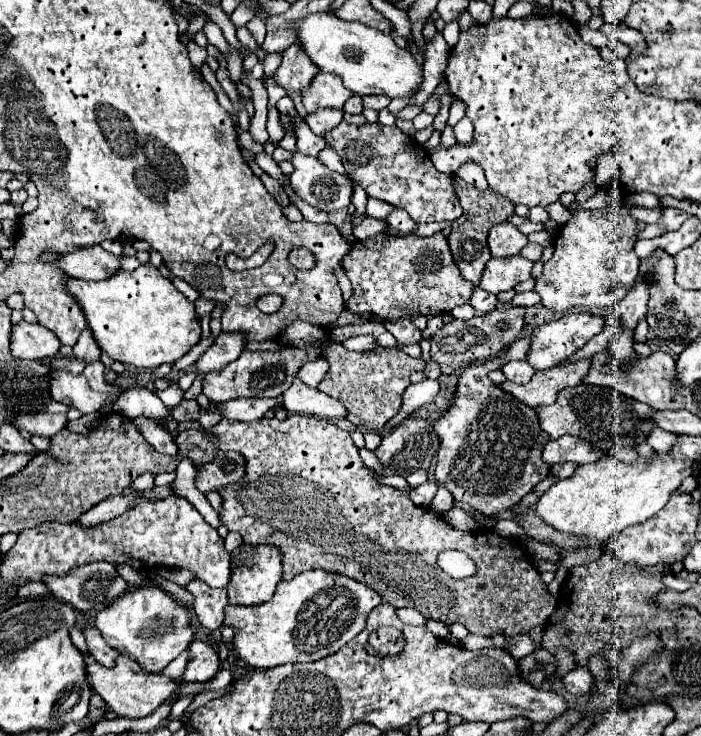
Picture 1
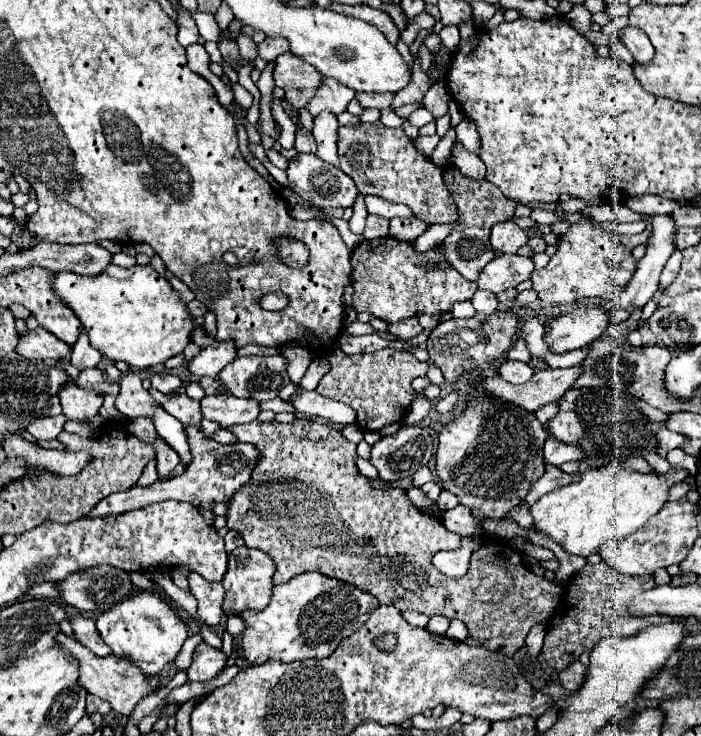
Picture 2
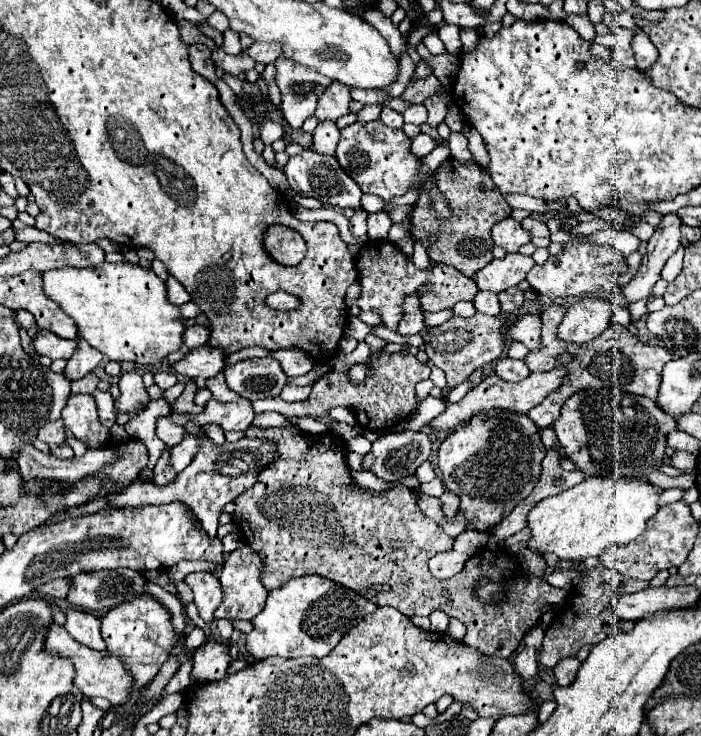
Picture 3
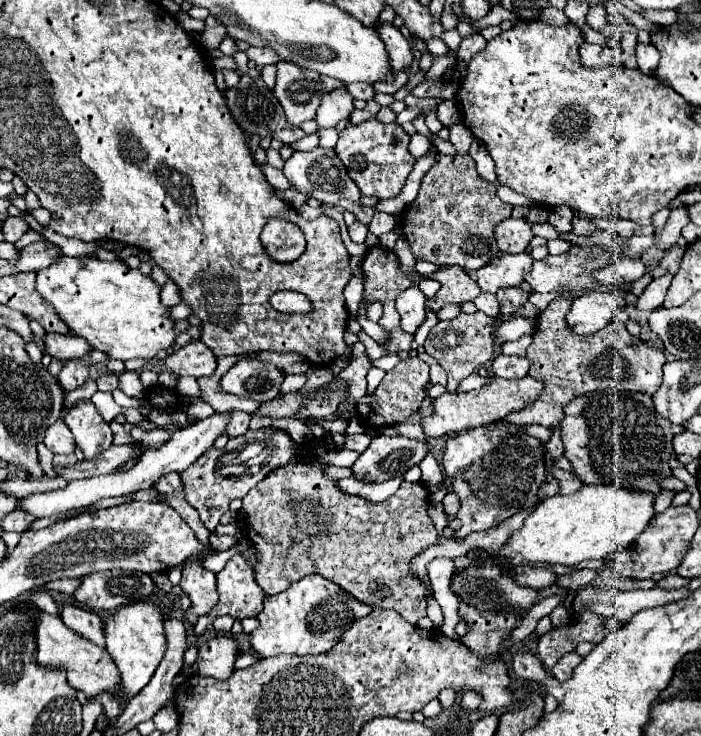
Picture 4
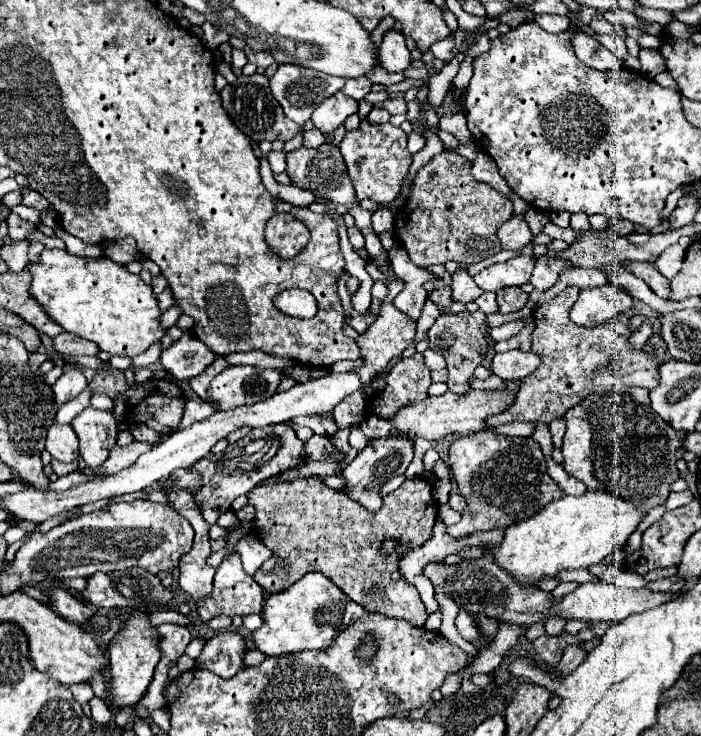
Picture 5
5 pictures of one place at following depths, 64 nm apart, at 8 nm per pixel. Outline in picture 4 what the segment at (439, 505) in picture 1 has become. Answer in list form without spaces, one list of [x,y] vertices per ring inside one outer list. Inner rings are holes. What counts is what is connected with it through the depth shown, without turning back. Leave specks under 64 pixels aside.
[[[448,492],[442,504],[444,504],[444,510],[446,510],[446,514],[450,514],[450,516],[456,516],[456,512],[458,512],[458,508],[460,508],[460,500],[458,500],[458,496],[456,496],[454,492]]]

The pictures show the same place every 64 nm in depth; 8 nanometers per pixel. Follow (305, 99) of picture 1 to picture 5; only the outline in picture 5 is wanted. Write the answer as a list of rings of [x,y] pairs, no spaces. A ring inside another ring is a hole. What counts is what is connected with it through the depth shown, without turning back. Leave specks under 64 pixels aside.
[[[336,92],[334,96],[326,98],[312,114],[312,122],[314,126],[324,132],[324,134],[330,134],[334,132],[338,126],[344,124],[344,120],[352,114],[358,112],[358,102],[344,96],[342,92]]]

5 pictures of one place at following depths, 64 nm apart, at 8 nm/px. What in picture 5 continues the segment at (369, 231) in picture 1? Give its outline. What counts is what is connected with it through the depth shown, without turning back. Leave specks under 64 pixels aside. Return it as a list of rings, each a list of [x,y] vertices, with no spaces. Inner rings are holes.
[[[378,208],[374,214],[372,214],[372,226],[374,226],[374,232],[380,234],[384,230],[392,230],[392,224],[394,224],[394,212],[388,210],[388,208]]]

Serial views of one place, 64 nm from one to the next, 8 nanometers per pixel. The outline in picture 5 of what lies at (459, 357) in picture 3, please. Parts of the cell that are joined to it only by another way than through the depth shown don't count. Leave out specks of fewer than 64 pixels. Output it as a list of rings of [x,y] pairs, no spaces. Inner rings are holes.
[[[464,310],[458,314],[440,314],[428,332],[430,348],[440,352],[448,362],[448,366],[446,366],[448,368],[448,388],[454,394],[466,394],[472,390],[470,382],[474,378],[474,368],[484,362],[484,358],[490,350],[488,342],[484,340],[484,332],[482,332],[484,324],[486,324],[486,320],[480,310],[478,312]]]

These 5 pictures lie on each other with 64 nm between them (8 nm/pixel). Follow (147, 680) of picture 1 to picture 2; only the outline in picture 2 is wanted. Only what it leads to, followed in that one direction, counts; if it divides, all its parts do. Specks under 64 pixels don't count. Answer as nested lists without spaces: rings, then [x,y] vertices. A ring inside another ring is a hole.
[[[60,632],[54,640],[60,644],[60,648],[68,650],[78,660],[78,666],[80,666],[78,684],[82,688],[86,688],[88,694],[98,696],[102,700],[108,700],[112,710],[118,712],[118,714],[128,716],[134,710],[134,706],[138,704],[138,700],[142,700],[144,696],[152,694],[158,688],[156,678],[144,678],[144,674],[136,666],[132,666],[132,662],[128,662],[126,658],[120,658],[120,656],[114,656],[114,654],[104,656],[104,658],[94,656],[94,652],[90,652],[86,646],[82,646],[78,640],[66,636],[64,632]]]

